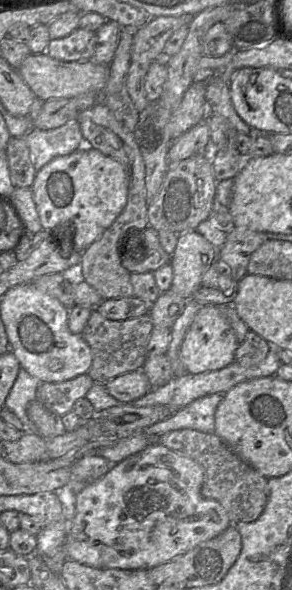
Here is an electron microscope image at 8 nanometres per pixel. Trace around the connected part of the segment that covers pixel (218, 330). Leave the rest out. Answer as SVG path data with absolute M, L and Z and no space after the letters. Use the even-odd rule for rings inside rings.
M212 304L201 307L180 347L180 361L184 373L197 375L227 367L235 360L238 344L234 331L221 309Z

